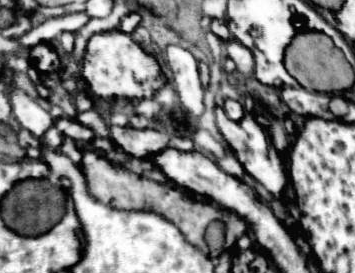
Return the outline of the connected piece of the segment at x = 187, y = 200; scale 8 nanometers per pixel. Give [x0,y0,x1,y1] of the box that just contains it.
[81,151,247,257]

